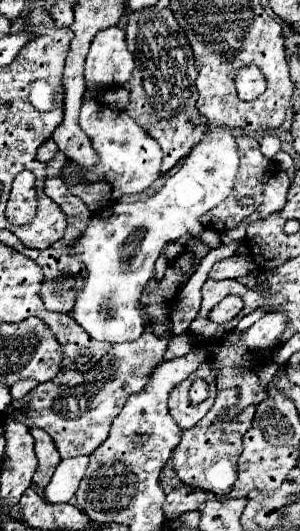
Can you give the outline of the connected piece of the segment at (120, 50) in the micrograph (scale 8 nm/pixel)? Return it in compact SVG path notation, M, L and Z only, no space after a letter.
M112 26L98 32L84 66L86 82L98 82L104 88L118 88L130 80L132 70L134 56L126 48L124 30Z

